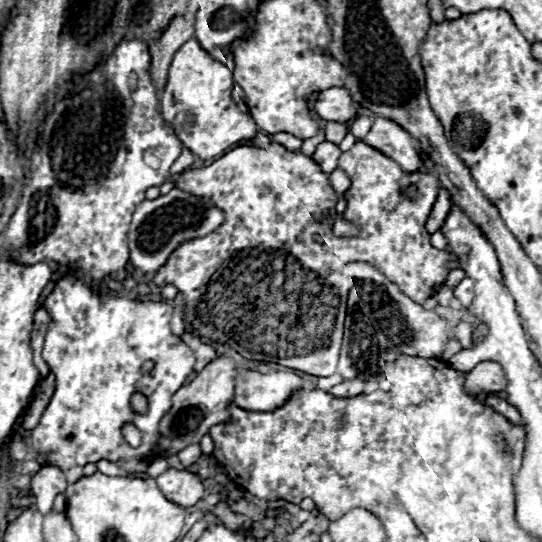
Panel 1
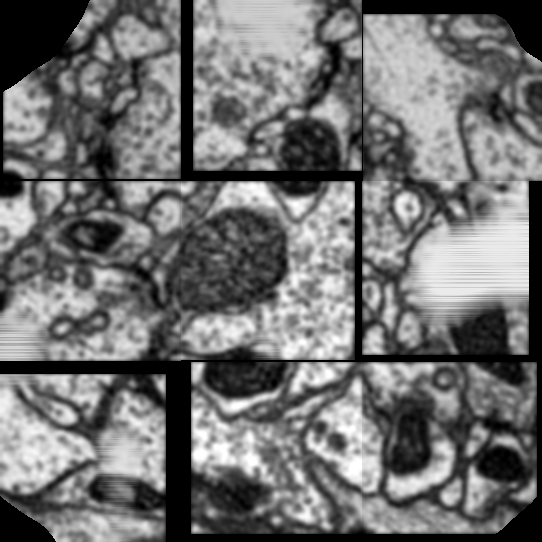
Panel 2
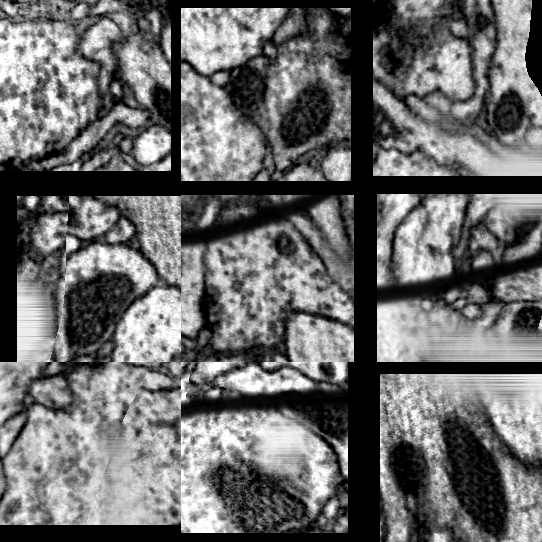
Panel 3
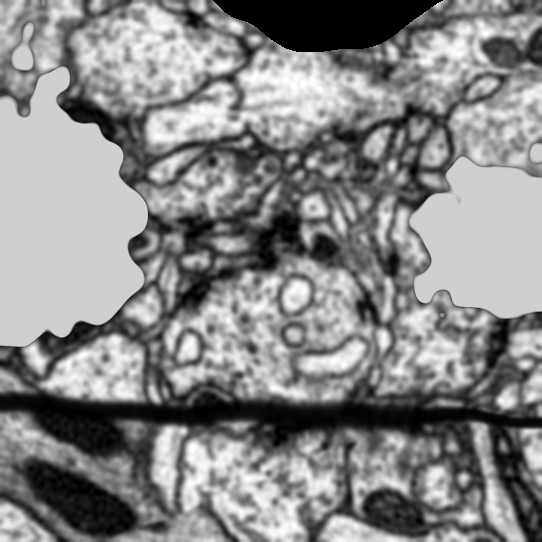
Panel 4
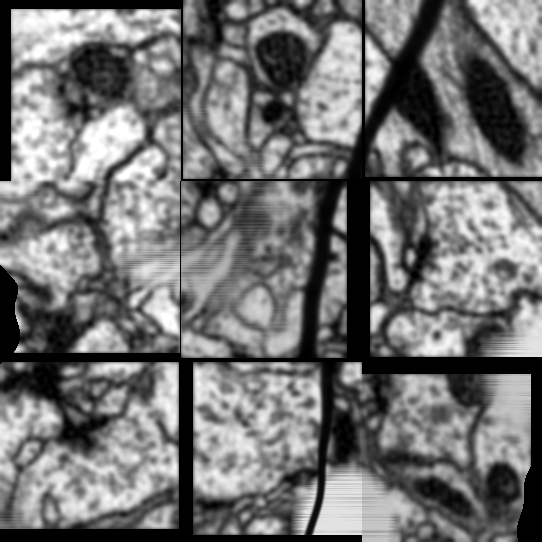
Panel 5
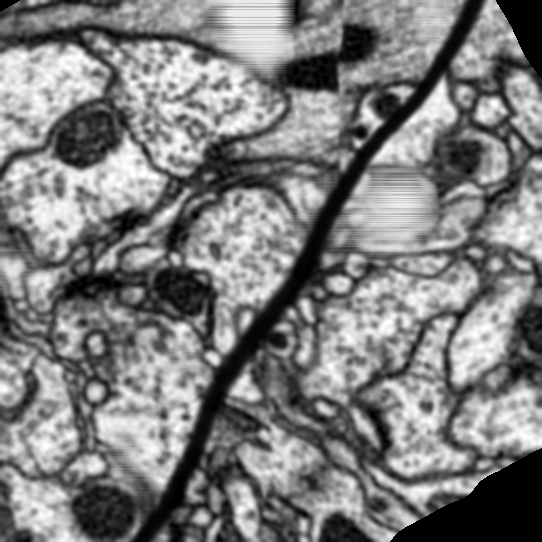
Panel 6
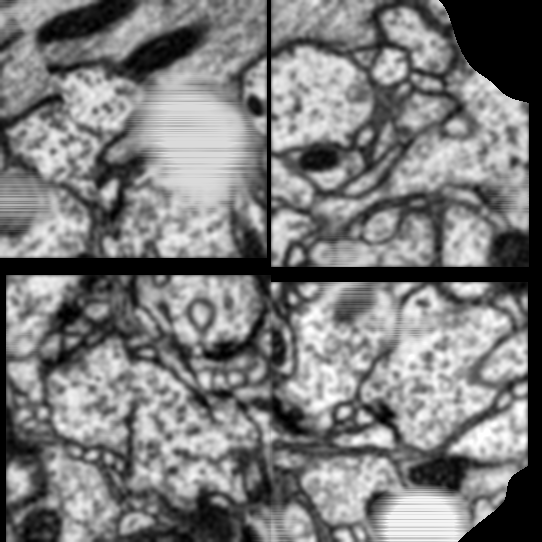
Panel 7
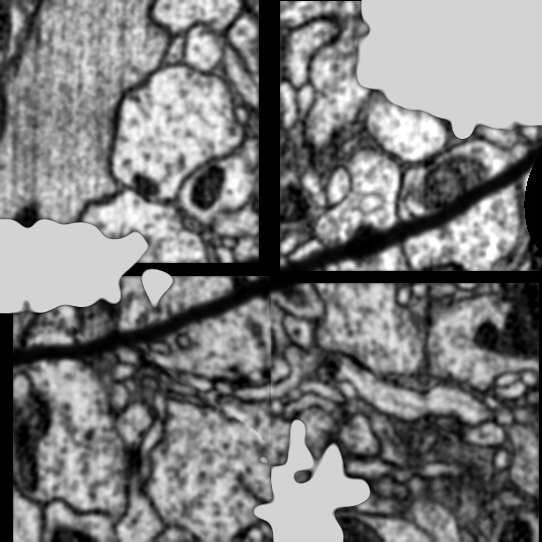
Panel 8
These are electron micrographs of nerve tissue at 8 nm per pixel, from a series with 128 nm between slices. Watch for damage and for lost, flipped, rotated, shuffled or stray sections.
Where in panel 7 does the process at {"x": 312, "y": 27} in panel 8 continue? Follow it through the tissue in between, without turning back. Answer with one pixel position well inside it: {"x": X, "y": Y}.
{"x": 420, "y": 112}

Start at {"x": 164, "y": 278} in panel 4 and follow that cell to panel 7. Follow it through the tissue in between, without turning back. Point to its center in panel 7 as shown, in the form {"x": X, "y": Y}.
{"x": 384, "y": 223}

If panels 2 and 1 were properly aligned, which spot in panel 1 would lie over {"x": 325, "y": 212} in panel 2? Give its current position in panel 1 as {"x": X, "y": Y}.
{"x": 350, "y": 258}

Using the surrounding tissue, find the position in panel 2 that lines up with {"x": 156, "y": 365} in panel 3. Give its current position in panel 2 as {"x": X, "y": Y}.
{"x": 283, "y": 142}

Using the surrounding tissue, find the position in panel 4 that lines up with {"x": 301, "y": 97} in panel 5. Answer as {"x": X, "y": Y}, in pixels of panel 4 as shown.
{"x": 105, "y": 331}

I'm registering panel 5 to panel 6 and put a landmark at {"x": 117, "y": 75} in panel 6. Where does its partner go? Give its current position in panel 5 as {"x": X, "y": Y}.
{"x": 532, "y": 302}

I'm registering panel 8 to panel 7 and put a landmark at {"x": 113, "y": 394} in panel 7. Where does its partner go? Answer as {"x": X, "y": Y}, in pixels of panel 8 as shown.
{"x": 218, "y": 465}

